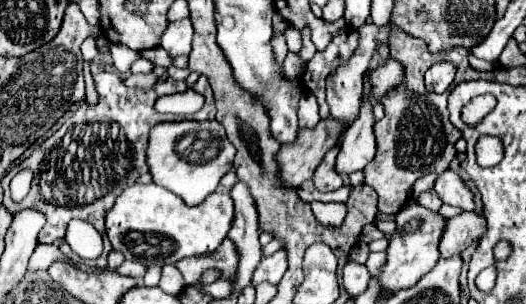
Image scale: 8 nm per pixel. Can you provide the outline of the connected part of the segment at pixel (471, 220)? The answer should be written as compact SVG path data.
M461 212L453 218L447 218L439 240L441 258L451 258L455 254L461 254L469 244L477 244L483 230L485 220L475 212Z

